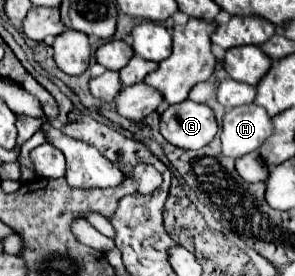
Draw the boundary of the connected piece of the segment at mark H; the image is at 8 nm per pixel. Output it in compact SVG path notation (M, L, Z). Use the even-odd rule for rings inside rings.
M250 103L228 109L222 119L222 155L242 157L256 151L272 135L272 121L266 109Z

